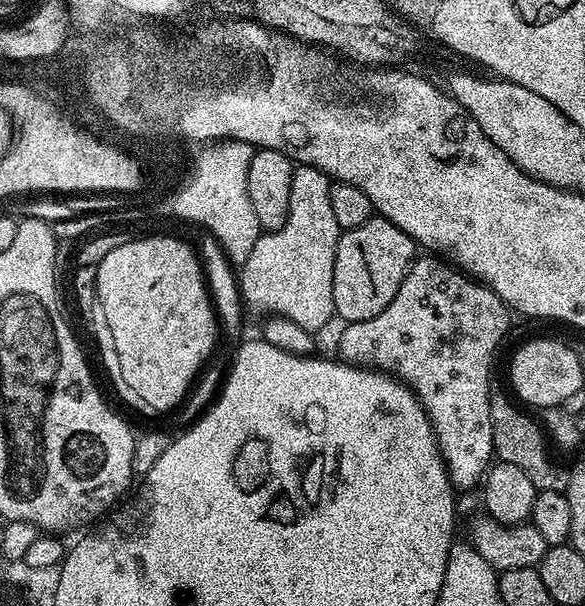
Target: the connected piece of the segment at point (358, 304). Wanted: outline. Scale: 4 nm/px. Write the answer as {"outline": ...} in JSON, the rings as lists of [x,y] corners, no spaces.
{"outline":[[[373,216],[354,228],[345,228],[334,254],[334,306],[341,321],[353,324],[374,318],[394,302],[398,286],[406,278],[413,260],[417,259],[418,245],[392,222]]]}

